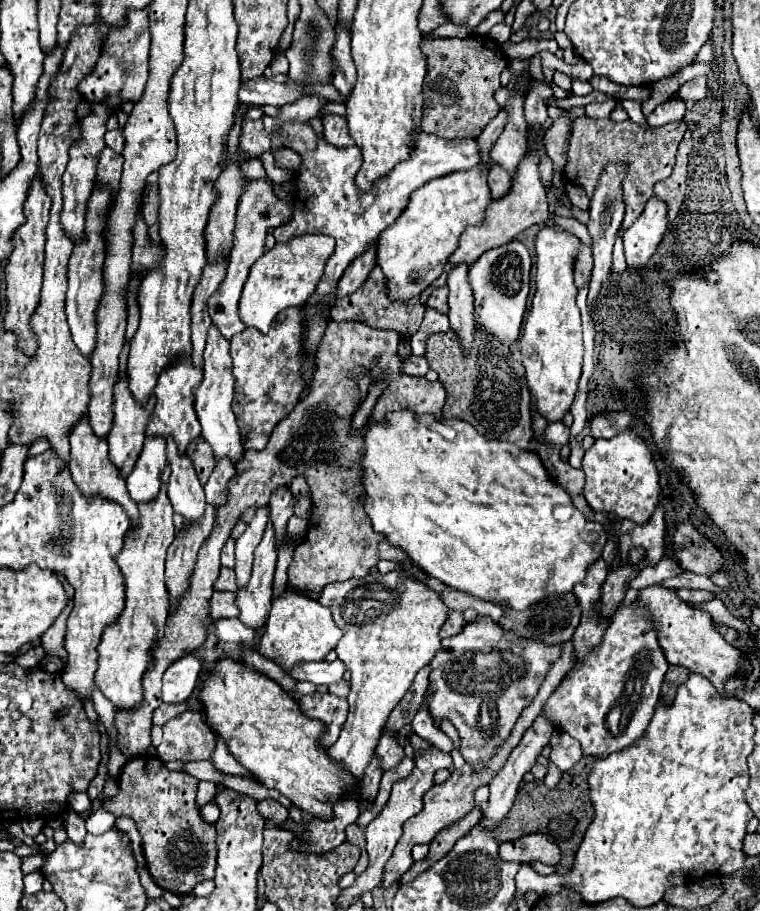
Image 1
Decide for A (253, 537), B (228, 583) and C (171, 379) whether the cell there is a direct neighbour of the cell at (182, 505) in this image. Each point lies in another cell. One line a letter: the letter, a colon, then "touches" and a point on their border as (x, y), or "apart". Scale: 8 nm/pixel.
A: apart
B: apart
C: touches (176, 446)

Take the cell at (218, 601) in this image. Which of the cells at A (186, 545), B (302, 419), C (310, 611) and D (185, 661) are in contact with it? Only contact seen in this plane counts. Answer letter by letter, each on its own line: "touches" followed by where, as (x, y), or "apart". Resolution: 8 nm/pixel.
A: apart
B: touches (209, 603)
C: apart
D: apart

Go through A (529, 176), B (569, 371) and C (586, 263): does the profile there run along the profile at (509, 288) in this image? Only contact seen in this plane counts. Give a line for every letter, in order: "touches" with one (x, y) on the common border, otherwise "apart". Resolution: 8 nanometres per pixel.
A: touches (494, 247)
B: touches (521, 329)
C: apart

